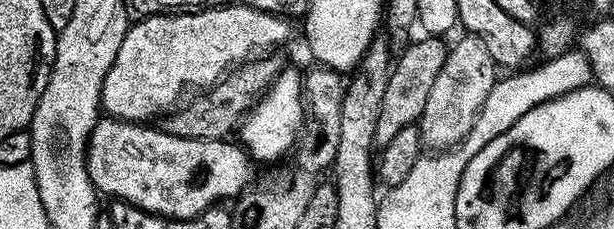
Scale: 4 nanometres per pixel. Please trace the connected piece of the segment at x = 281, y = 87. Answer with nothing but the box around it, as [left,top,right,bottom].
[239,67,304,160]

